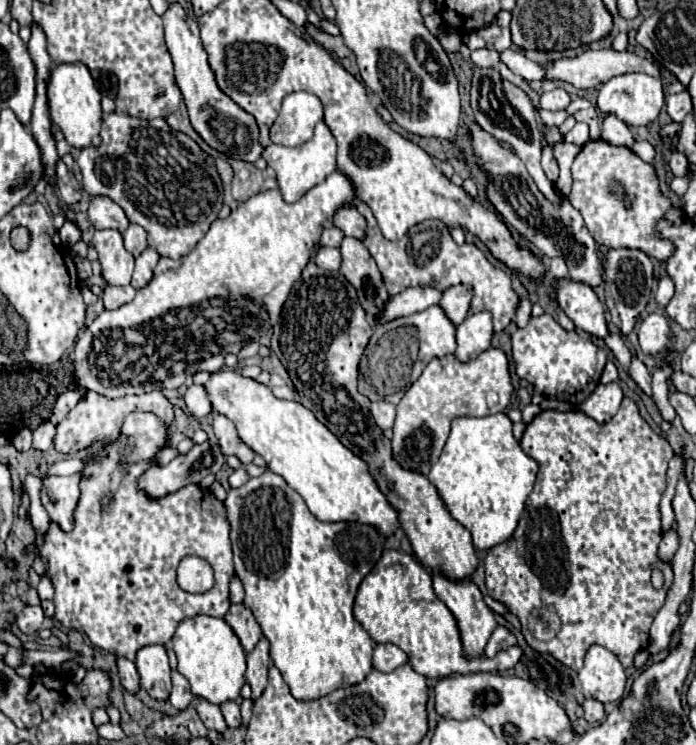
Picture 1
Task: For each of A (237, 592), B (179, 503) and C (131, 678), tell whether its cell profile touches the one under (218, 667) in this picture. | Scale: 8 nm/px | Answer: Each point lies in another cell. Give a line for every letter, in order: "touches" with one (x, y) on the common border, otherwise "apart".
A: apart
B: touches (193, 617)
C: apart

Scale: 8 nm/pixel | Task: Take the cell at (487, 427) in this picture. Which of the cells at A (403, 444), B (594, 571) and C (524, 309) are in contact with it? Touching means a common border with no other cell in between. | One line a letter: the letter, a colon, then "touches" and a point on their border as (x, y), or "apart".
A: touches (449, 432)
B: touches (526, 498)
C: apart

